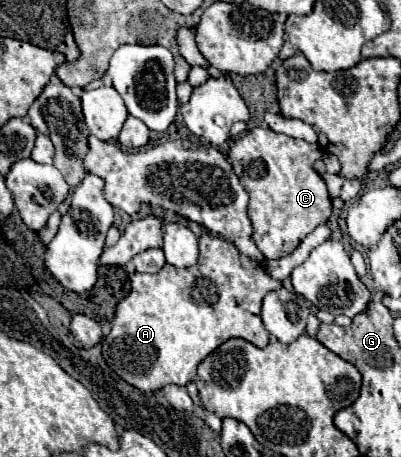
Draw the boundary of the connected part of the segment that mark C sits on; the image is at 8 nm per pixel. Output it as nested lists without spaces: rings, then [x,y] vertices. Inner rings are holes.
[[[260,126],[252,128],[250,132],[246,132],[244,136],[234,140],[234,144],[228,152],[228,162],[232,164],[232,170],[236,172],[236,176],[240,178],[240,182],[244,184],[244,188],[250,196],[248,218],[254,226],[252,240],[256,242],[258,250],[266,258],[288,256],[290,252],[294,252],[298,248],[298,244],[316,226],[328,222],[328,218],[332,214],[330,196],[328,196],[328,190],[326,190],[326,184],[324,184],[322,176],[314,170],[314,162],[322,156],[324,156],[324,152],[318,144],[308,144],[304,140],[296,140],[296,138],[286,136],[286,134],[278,134],[270,128],[260,128]]]

